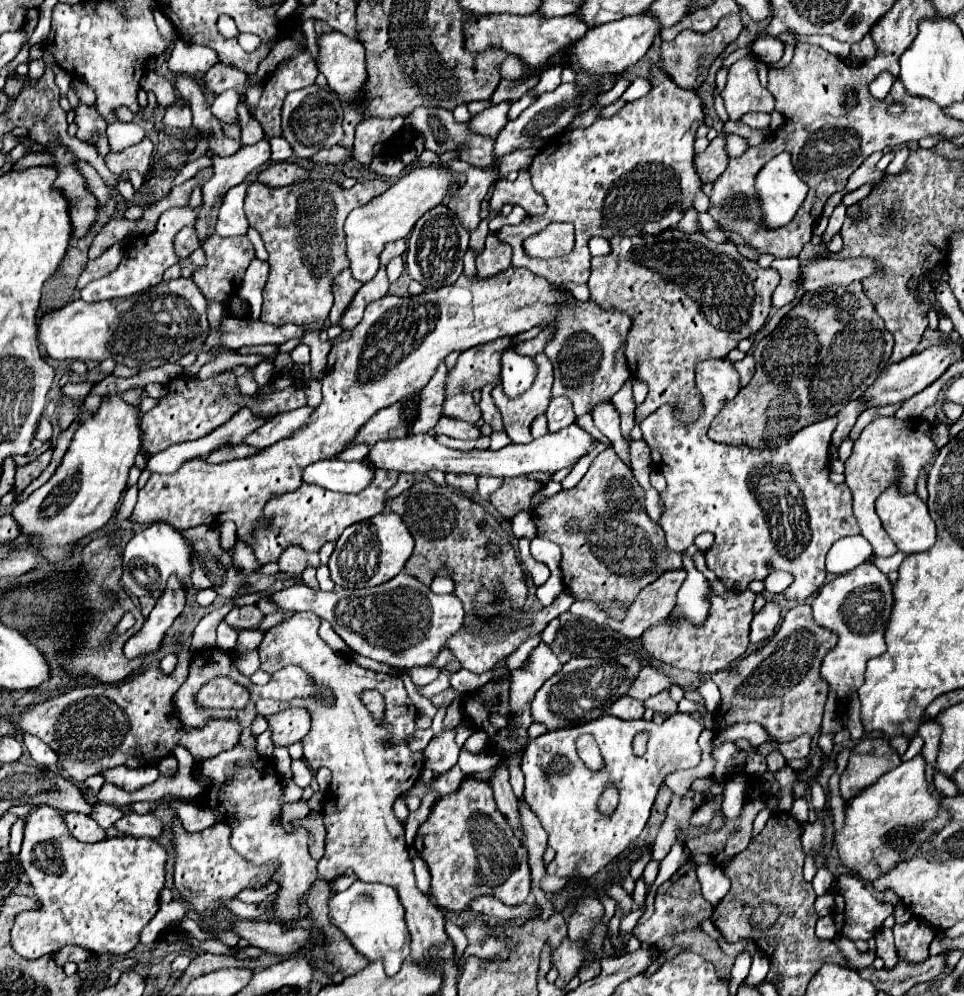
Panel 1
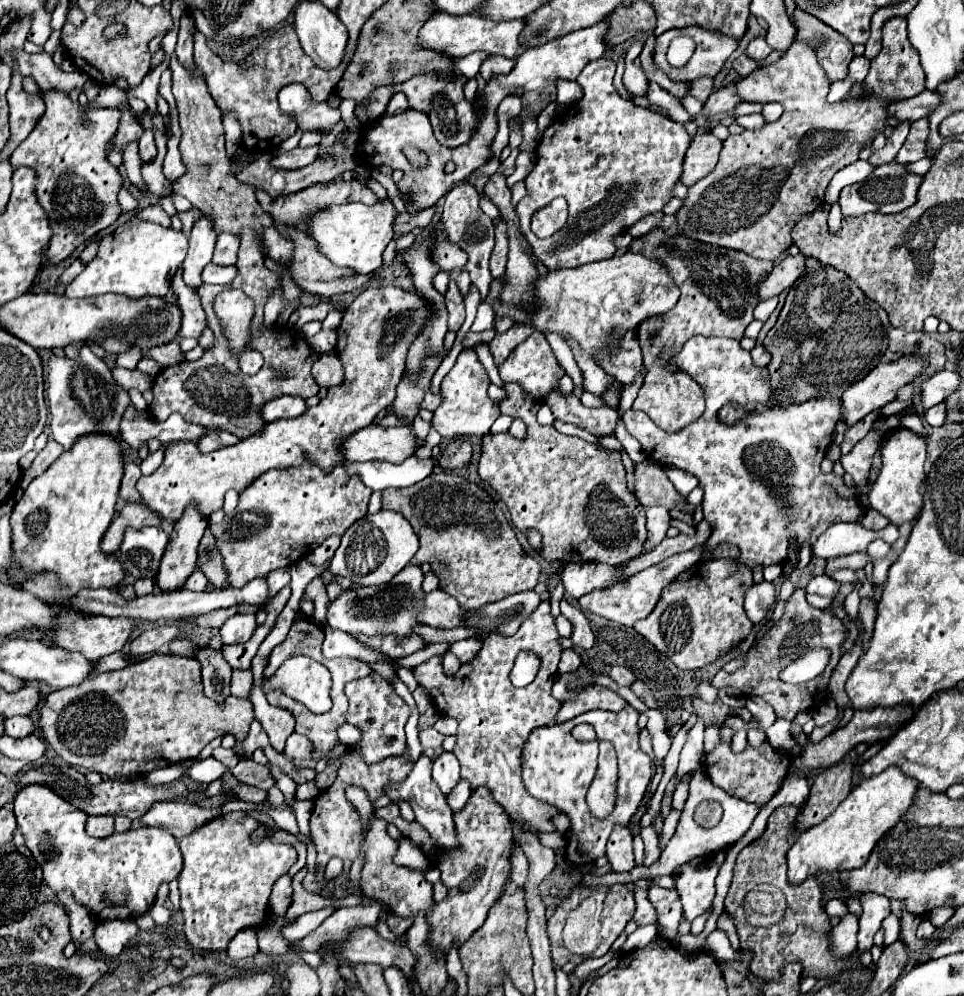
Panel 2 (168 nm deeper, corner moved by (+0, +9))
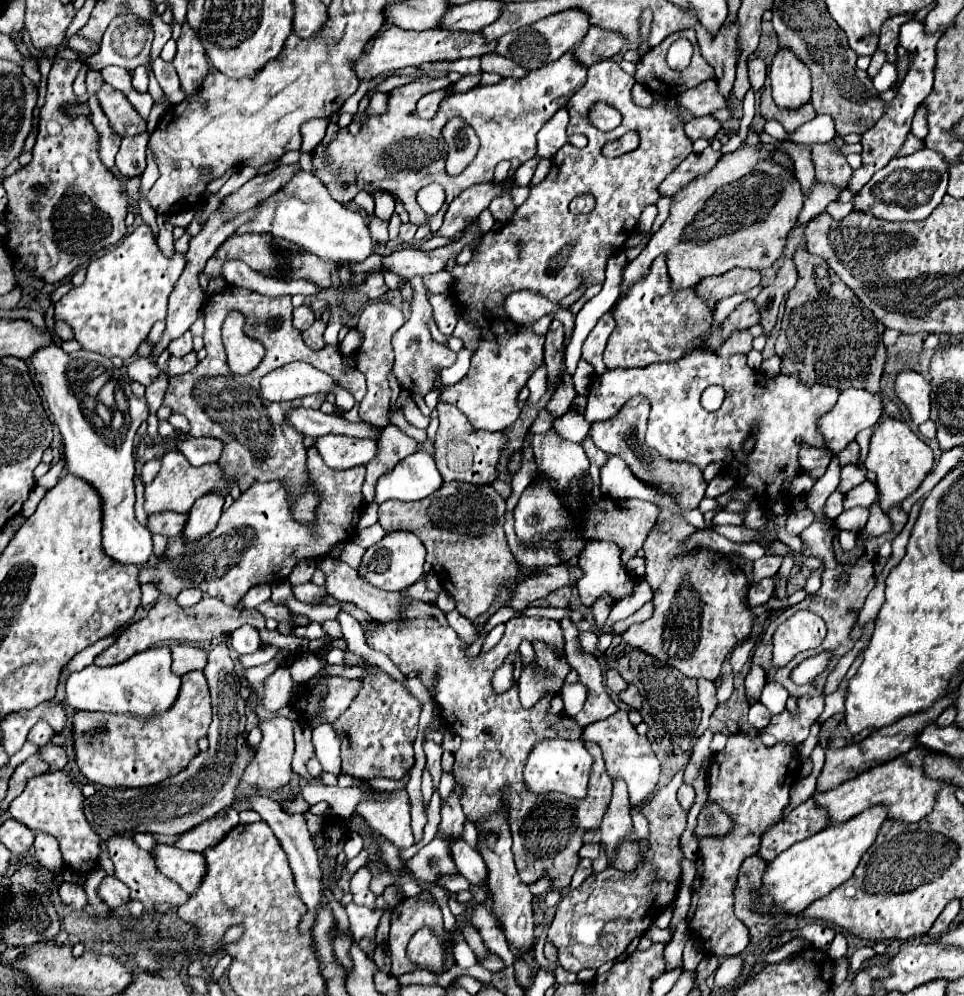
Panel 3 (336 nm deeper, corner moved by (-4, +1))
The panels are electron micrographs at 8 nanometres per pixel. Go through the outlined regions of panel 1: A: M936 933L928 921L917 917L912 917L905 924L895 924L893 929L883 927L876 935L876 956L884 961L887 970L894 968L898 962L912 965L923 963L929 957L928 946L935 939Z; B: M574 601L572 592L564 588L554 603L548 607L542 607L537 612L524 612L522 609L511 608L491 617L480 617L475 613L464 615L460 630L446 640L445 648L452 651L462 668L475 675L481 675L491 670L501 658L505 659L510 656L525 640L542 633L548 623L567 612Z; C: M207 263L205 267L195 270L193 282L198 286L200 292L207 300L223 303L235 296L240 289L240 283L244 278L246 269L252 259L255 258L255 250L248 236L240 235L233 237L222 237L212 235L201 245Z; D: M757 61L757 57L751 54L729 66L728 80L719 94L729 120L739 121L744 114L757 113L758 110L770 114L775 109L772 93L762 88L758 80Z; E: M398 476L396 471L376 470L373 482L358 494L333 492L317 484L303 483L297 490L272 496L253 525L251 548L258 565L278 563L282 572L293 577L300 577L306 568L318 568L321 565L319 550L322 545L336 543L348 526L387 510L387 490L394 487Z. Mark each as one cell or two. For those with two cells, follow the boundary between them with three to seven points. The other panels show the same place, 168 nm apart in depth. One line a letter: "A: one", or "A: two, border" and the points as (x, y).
A: two, border (893, 929), (894, 948), (898, 961)
B: one
C: one
D: one
E: two, border (318, 553), (306, 551), (299, 546), (290, 546), (278, 558), (277, 562)

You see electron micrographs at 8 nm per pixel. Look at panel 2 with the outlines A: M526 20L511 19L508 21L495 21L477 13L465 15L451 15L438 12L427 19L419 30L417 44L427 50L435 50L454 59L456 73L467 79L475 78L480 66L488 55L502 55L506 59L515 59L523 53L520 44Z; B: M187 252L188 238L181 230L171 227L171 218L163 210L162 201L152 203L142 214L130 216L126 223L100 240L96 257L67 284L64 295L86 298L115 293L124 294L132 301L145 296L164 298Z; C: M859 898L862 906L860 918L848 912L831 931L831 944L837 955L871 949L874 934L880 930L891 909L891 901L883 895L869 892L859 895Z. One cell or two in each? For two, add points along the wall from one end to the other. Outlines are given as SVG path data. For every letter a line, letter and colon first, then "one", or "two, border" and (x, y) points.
A: two, border (489, 54), (483, 50), (475, 50), (465, 56), (453, 58)
B: two, border (133, 217), (152, 222), (170, 227)
C: two, border (859, 918), (858, 929), (855, 935), (857, 950)

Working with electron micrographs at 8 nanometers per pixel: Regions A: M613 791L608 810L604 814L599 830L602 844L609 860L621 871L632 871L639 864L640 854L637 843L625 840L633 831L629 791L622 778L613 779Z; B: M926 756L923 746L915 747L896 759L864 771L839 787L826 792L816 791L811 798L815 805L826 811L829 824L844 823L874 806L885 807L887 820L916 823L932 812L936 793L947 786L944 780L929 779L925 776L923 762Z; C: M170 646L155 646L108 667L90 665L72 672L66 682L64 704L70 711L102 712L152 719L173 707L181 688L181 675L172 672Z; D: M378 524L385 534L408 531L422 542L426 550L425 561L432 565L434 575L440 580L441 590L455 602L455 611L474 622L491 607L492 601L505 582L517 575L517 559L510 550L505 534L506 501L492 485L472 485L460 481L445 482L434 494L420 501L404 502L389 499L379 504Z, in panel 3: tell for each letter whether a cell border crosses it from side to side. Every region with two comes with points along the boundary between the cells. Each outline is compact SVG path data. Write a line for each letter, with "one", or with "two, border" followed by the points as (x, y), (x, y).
A: one
B: one
C: one
D: one

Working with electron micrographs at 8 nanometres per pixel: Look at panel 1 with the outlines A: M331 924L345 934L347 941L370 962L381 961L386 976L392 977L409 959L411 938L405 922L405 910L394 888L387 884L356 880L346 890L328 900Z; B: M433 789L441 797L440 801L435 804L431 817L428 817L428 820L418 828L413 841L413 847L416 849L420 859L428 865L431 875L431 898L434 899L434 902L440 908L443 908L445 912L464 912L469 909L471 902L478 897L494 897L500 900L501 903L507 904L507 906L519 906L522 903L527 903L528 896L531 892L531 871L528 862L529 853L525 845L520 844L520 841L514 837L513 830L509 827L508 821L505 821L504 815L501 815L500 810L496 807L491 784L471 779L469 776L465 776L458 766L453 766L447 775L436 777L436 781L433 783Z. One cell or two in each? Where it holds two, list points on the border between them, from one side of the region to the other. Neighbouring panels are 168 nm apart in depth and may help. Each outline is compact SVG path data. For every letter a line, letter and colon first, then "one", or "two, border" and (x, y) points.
A: one
B: two, border (466, 776), (455, 791), (441, 797)

